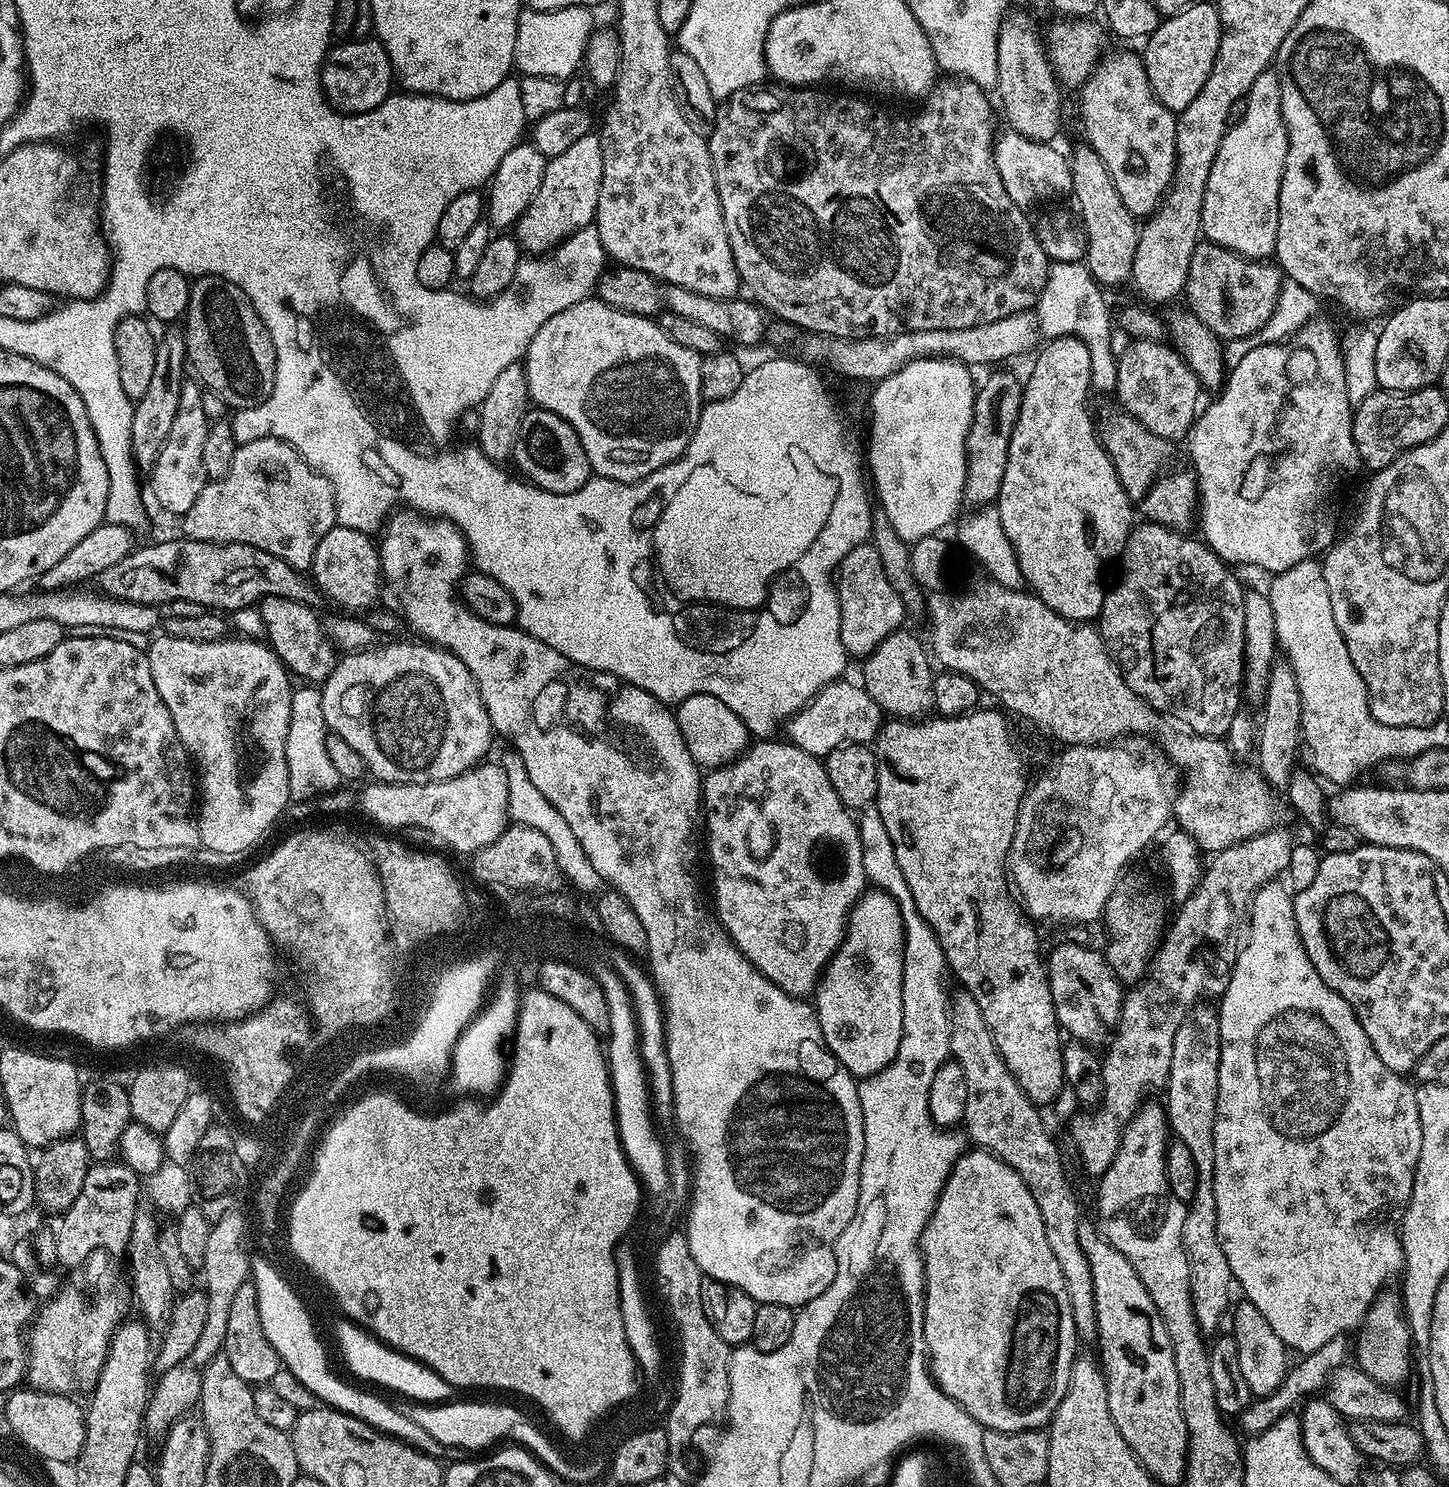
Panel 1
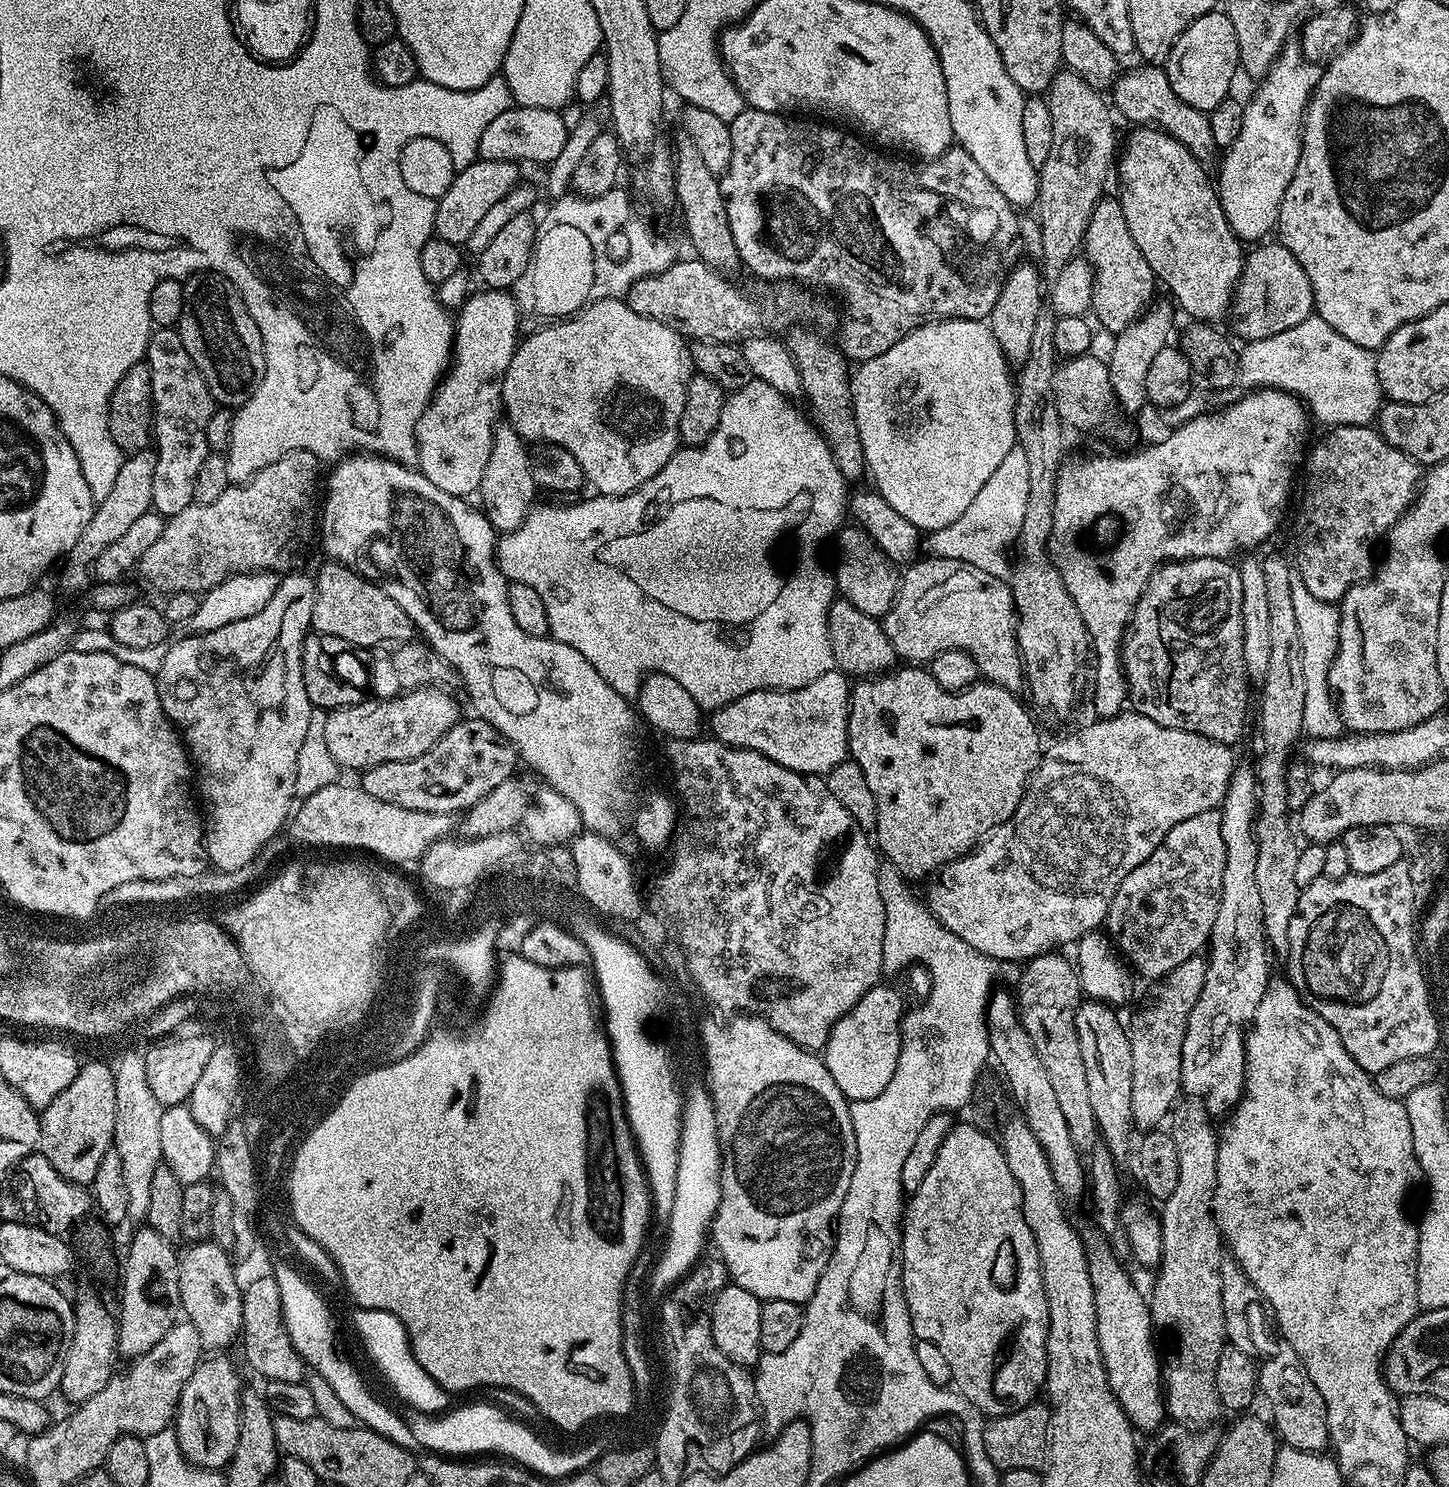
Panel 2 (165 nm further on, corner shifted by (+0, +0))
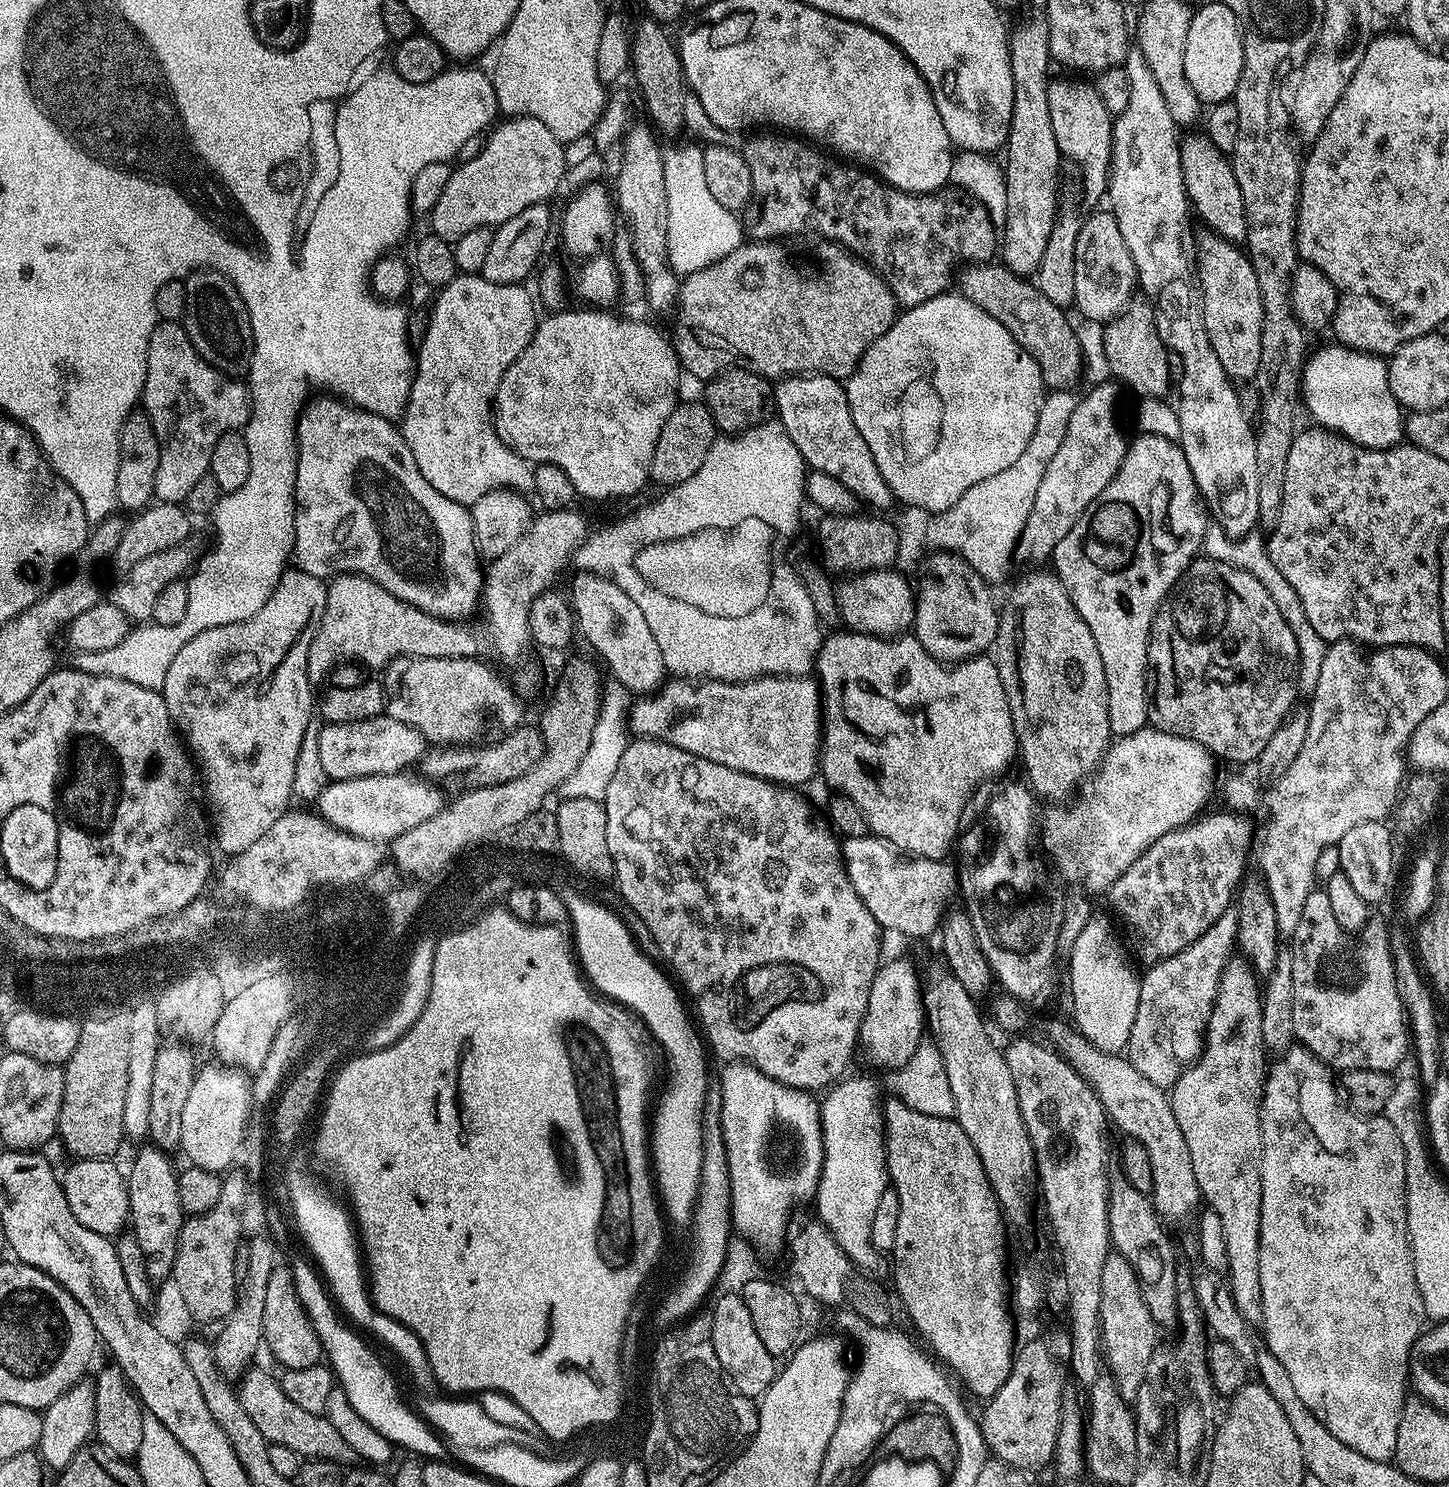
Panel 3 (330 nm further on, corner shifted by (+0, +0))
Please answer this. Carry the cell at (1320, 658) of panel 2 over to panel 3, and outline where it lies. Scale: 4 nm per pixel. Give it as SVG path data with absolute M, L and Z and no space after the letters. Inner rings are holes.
M1210 526L1204 535L1202 552L1209 560L1226 562L1230 566L1254 574L1254 578L1258 578L1258 582L1262 582L1262 586L1266 586L1266 594L1270 594L1270 598L1274 598L1278 610L1282 610L1282 618L1286 618L1290 630L1294 630L1294 638L1298 642L1300 651L1300 668L1296 671L1296 686L1301 693L1308 694L1318 686L1318 670L1322 670L1322 658L1326 658L1328 644L1322 638L1322 634L1318 634L1318 630L1314 630L1314 626L1310 626L1310 622L1306 618L1306 610L1302 610L1302 602L1298 602L1298 594L1294 594L1294 586L1290 586L1290 582L1286 582L1286 578L1282 578L1278 566L1274 566L1274 562L1270 558L1265 537L1263 535L1260 537L1259 534L1261 535L1259 531L1253 530L1246 536L1233 538L1223 528Z

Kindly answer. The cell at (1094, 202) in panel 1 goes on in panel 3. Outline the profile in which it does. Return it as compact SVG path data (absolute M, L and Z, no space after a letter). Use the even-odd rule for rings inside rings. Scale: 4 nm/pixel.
M1136 298L1132 303L1111 320L1103 325L1104 360L1108 368L1117 376L1125 389L1137 392L1140 398L1164 398L1168 392L1170 377L1168 374L1168 349L1164 347L1158 334L1158 326L1154 322L1154 310L1147 299Z

